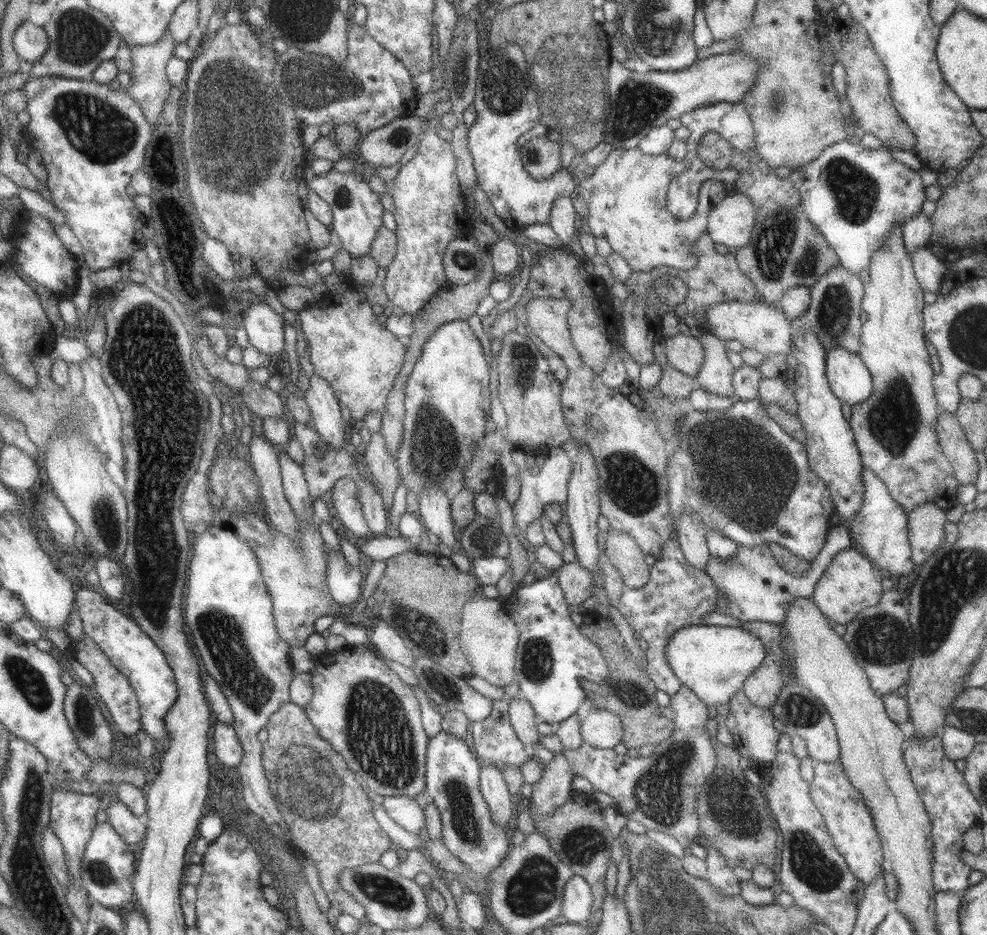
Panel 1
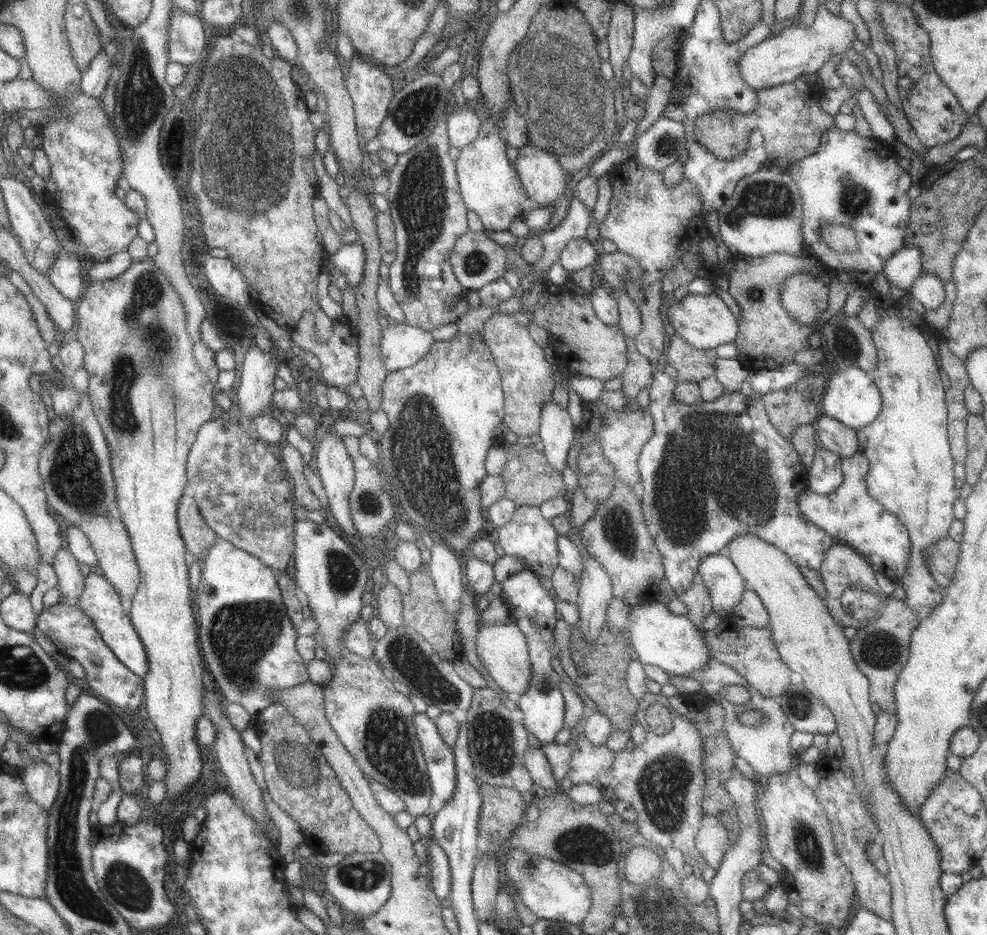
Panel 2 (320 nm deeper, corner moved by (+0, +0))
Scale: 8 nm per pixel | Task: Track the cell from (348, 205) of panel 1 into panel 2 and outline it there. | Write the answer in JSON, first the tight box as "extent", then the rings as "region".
{"extent":[327,242,365,289],"region":[[[359,242],[342,244],[337,252],[327,255],[327,262],[345,276],[347,285],[352,289],[358,287],[365,263],[364,249]]]}

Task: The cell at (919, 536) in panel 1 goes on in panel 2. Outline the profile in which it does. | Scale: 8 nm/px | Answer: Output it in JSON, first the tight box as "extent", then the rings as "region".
{"extent":[924,536,959,588],"region":[[[947,536],[924,550],[928,571],[935,584],[941,588],[949,587],[954,579],[955,565],[959,556],[958,545],[958,542]]]}

